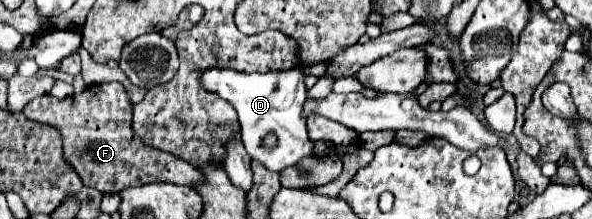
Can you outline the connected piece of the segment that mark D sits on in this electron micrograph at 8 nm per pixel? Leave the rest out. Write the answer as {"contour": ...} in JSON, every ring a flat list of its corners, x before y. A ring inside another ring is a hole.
{"contour":[[299,65,287,71,269,71,269,73,239,73,231,69,209,69,203,73,201,83,207,91,217,93,227,99,241,123,241,141,251,159,263,163,269,171,283,171,295,167,303,157,315,157,315,143,307,133,307,119,303,117,303,105,307,99,305,87,305,67],[275,131,279,145,273,151,265,151,259,141,265,133]]}

